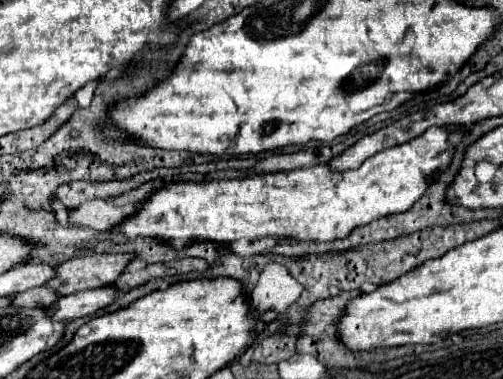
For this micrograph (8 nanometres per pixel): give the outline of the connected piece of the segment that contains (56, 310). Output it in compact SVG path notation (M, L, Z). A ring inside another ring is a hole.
M98 287L98 289L88 289L80 293L72 293L66 297L60 297L52 307L48 307L48 315L52 319L62 319L62 321L72 321L78 317L86 317L96 313L98 309L104 309L118 297L118 291L112 287Z

